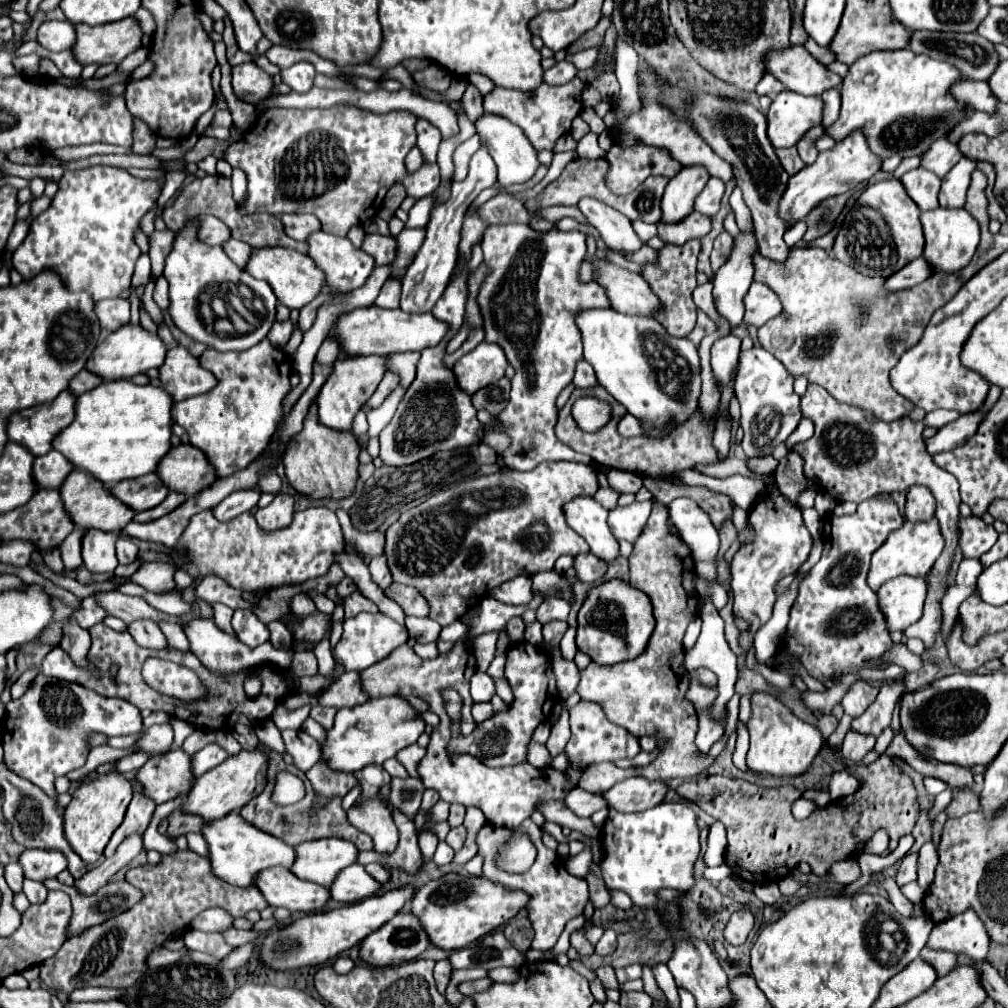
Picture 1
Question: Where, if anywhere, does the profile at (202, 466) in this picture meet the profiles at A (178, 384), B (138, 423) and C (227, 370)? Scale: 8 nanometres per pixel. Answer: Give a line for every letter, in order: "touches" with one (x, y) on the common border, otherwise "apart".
A: apart
B: touches (163, 457)
C: touches (206, 457)

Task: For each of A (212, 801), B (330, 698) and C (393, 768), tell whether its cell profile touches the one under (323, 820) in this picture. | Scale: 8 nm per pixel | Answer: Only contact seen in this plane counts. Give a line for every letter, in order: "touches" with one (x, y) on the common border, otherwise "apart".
A: touches (266, 777)
B: apart
C: apart

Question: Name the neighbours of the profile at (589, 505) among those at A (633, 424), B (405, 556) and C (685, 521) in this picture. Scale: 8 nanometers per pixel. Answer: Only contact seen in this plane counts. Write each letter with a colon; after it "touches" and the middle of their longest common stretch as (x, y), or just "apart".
A: apart
B: touches (570, 526)
C: apart

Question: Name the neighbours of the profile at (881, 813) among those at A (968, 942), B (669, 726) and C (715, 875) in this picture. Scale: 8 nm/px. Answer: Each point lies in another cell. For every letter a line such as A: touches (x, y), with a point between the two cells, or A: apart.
A: apart
B: touches (691, 778)
C: touches (729, 867)

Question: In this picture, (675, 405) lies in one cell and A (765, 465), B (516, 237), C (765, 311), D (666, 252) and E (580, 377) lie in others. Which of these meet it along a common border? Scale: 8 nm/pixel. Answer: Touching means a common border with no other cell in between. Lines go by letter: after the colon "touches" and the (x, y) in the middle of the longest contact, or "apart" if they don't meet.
A: apart
B: touches (579, 329)
C: apart
D: touches (667, 329)
E: touches (592, 369)

